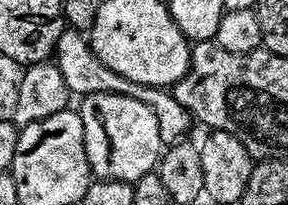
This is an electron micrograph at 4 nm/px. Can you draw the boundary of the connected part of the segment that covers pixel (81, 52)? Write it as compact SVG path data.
M65 28L62 36L58 36L54 61L56 67L62 72L62 80L66 80L69 95L83 96L106 92L142 100L142 104L146 104L146 108L150 108L150 112L154 112L154 116L158 120L161 143L171 144L181 141L187 135L184 133L194 126L192 115L186 108L182 108L182 104L178 104L178 100L174 100L171 89L138 84L134 80L126 80L126 76L118 76L118 72L114 72L114 68L106 68L106 64L102 64L102 60L98 60L98 56L92 51L91 41L81 31Z

